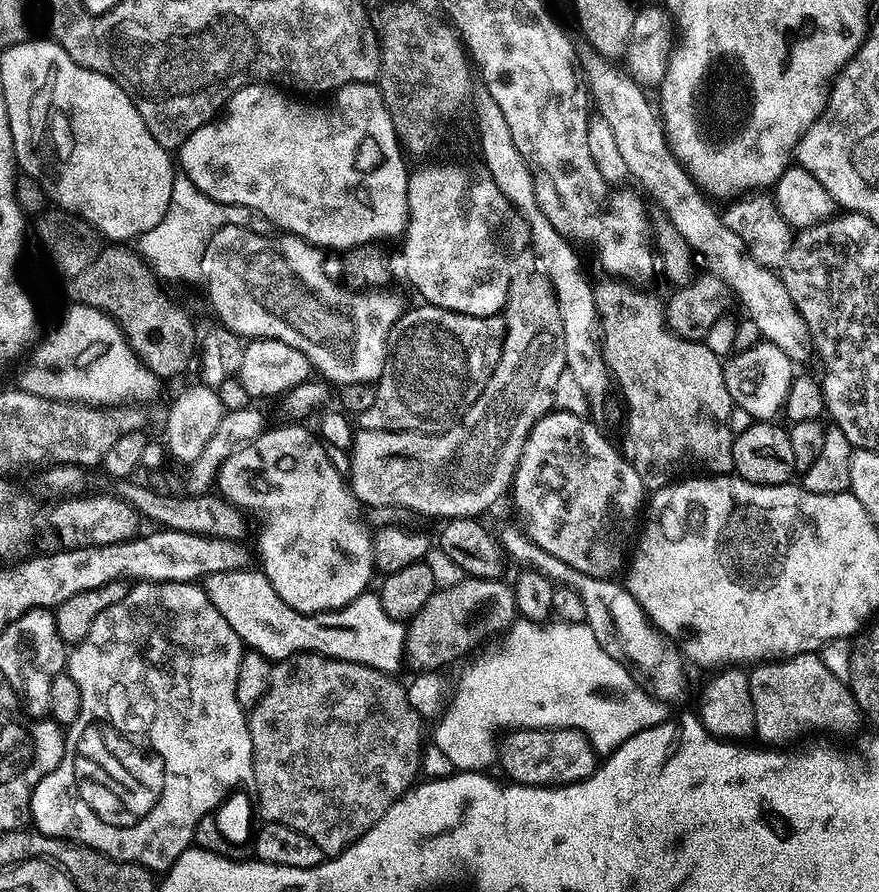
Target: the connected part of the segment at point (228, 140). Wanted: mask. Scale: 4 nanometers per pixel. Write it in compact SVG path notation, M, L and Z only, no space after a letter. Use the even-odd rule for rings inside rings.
M268 82L244 84L235 89L232 95L228 97L228 103L223 109L222 115L213 119L207 125L203 134L186 138L186 142L178 150L179 171L188 176L190 182L194 182L194 186L198 186L198 190L202 190L202 194L206 194L223 204L237 204L238 206L251 208L252 211L259 212L260 215L267 218L277 229L293 236L300 236L309 244L314 244L321 250L329 250L328 248L347 250L359 244L384 242L380 240L392 240L395 236L396 239L403 237L404 233L408 231L408 178L410 168L404 165L406 156L401 149L400 139L396 136L394 130L394 122L390 118L390 110L386 110L386 102L382 98L379 87L372 82L347 84L336 89L331 97L331 100L333 99L332 104L326 105L325 108L319 108L316 104L299 104L298 101L291 100L291 98L296 99L289 95L287 91L281 90Z

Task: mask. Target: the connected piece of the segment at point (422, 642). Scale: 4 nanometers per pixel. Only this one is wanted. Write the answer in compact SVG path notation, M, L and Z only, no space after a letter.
M466 578L458 586L437 590L430 602L426 602L426 606L422 606L422 610L418 610L418 614L407 621L407 663L413 664L416 670L444 670L447 664L474 651L483 640L507 633L516 623L518 611L513 585L504 583L503 579Z

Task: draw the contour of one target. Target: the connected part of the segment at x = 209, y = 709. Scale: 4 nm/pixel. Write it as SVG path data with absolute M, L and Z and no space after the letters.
M133 583L128 589L126 598L122 598L122 602L114 602L110 610L104 610L102 614L98 614L94 626L90 626L90 634L86 634L86 638L82 638L82 642L67 653L66 670L70 678L78 682L78 690L82 690L82 710L75 722L67 725L64 756L58 762L58 766L50 770L50 774L46 774L38 782L38 786L34 786L30 820L33 820L31 823L35 831L47 836L57 836L63 840L77 841L110 858L140 864L144 868L153 870L171 868L172 863L187 848L193 847L195 827L198 826L198 822L205 816L215 813L229 793L237 791L241 786L252 786L256 783L248 716L244 708L239 705L238 696L235 694L239 667L242 666L245 653L244 641L238 638L238 634L234 634L230 622L222 618L218 606L214 606L207 591L199 583Z

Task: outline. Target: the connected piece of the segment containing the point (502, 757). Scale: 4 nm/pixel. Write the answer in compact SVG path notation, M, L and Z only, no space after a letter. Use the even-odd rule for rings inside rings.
M518 728L508 730L498 740L498 764L504 767L509 781L517 784L530 784L533 786L559 786L573 784L591 776L598 767L598 753L582 733L573 728Z

